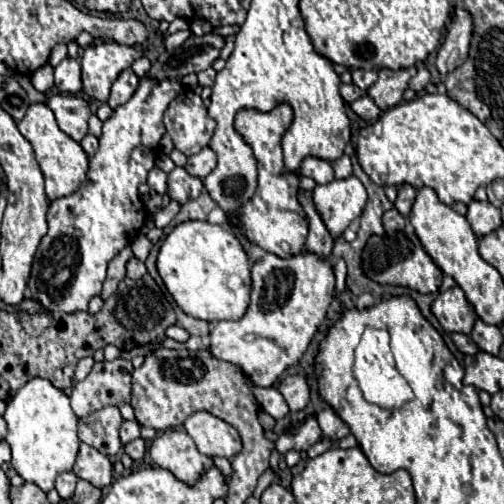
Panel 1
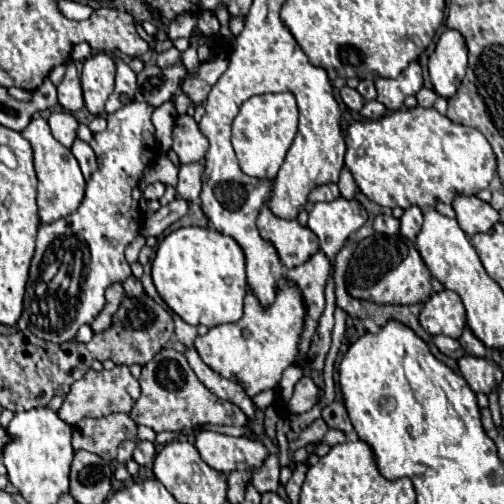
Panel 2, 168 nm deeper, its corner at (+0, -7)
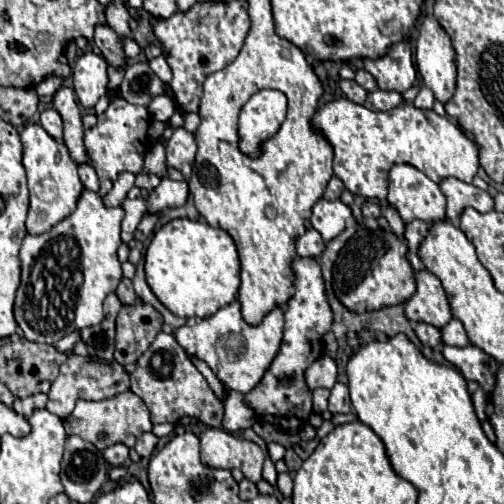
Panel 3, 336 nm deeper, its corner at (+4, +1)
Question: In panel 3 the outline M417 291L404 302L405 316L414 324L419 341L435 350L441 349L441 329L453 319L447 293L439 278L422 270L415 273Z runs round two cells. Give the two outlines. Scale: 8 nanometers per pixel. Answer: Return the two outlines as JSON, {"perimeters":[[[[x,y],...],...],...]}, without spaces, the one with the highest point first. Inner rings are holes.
{"perimeters":[[[[422,270],[415,273],[417,291],[404,302],[405,316],[412,324],[427,323],[443,328],[451,319],[451,306],[439,278]]],[[[416,323],[414,324],[415,334],[419,337],[419,341],[435,350],[441,349],[443,345],[443,339],[441,336],[441,329],[436,326],[431,326],[427,323]]]]}

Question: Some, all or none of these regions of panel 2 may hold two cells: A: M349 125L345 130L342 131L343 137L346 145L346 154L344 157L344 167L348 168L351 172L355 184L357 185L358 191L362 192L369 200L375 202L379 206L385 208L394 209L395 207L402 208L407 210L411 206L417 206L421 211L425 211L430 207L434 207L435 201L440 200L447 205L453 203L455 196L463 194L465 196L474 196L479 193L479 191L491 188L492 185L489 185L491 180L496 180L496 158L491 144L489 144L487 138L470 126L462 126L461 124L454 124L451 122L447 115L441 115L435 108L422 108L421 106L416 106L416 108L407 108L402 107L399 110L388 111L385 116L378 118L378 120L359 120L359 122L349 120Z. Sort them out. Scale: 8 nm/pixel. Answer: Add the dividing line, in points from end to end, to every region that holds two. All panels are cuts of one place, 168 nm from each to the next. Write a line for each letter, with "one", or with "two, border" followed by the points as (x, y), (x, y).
A: one

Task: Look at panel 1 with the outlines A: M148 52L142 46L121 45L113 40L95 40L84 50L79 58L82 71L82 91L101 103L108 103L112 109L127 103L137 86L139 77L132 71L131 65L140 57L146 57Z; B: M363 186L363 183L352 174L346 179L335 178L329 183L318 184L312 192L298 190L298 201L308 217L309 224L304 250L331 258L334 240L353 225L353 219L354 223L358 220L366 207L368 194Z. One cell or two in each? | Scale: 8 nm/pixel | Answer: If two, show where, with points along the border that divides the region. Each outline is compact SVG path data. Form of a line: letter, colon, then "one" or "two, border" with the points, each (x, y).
A: two, border (129, 68), (127, 67), (112, 82), (106, 101)
B: two, border (312, 192), (314, 206), (322, 222), (335, 238)

